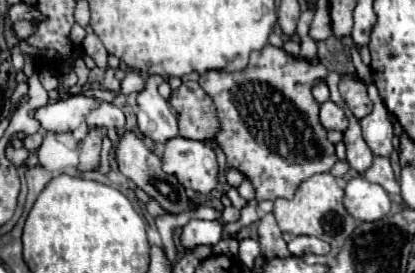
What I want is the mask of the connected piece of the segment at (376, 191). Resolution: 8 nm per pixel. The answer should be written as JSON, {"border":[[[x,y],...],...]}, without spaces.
{"border":[[[363,177],[347,181],[343,189],[343,205],[357,221],[379,221],[391,209],[387,191]]]}

